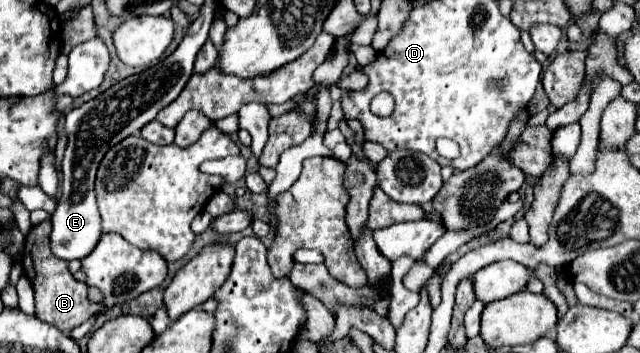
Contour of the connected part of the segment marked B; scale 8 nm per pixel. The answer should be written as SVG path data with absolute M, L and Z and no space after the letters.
M46 219L30 229L30 233L26 235L22 267L24 267L24 275L30 279L30 283L34 287L36 317L44 323L58 327L60 331L70 333L74 327L78 327L80 323L90 319L94 313L98 313L100 307L96 303L88 301L86 283L78 283L72 277L72 273L68 271L68 263L50 253L48 237L50 237L50 219Z

